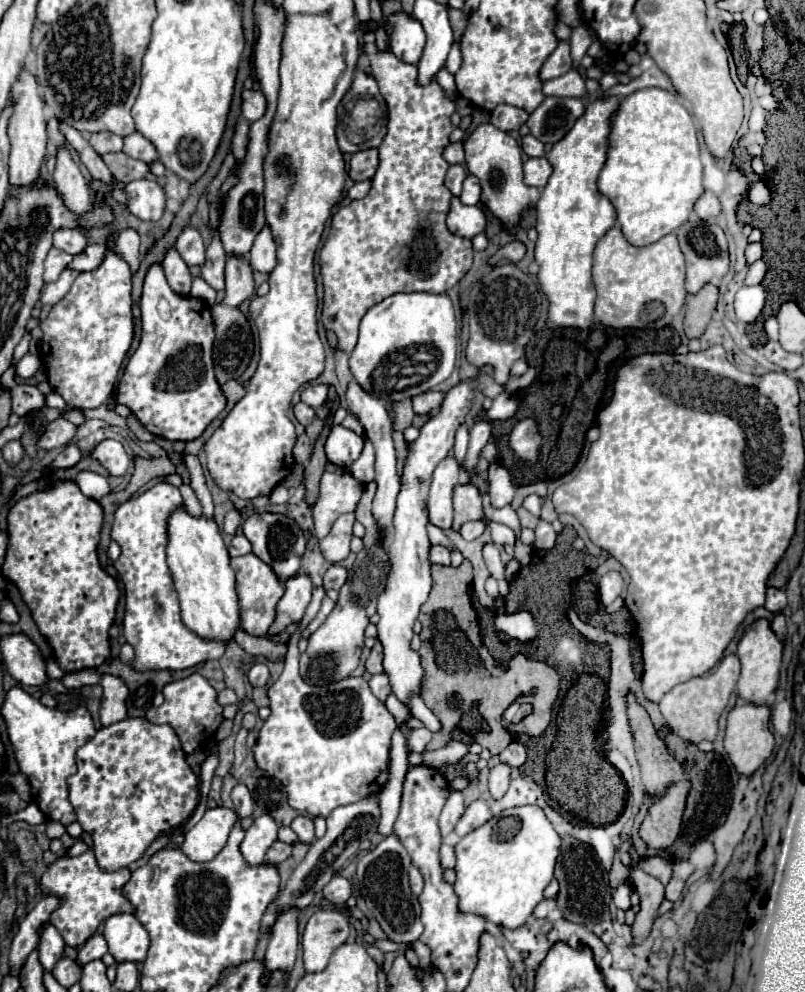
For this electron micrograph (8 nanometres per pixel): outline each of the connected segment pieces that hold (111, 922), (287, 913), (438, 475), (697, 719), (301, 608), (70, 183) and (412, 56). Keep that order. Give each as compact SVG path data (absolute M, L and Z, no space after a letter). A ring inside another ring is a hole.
M134 913L110 915L104 921L104 939L116 961L142 963L146 959L150 937Z
M288 907L278 915L266 949L264 963L268 973L276 969L282 969L286 973L292 971L296 961L296 949L298 949L298 913L300 911L296 911L296 907Z
M452 455L442 459L436 465L436 471L432 473L432 487L428 495L428 509L430 509L430 521L440 527L452 527L452 491L458 485L458 465Z
M728 655L720 661L720 665L714 669L712 675L694 677L668 691L660 701L660 711L670 723L672 733L692 743L700 743L704 739L714 741L718 733L718 719L730 699L730 693L736 691L738 677L740 677L740 659L738 655Z
M298 571L294 577L286 579L284 585L286 585L286 593L276 607L278 615L276 615L276 621L270 629L270 633L278 633L288 623L300 621L312 599L312 579L308 579L308 573Z
M60 147L56 157L56 171L54 171L54 189L62 197L64 205L78 217L84 217L94 207L94 191L90 189L82 169L72 161L68 149Z
M404 13L392 15L390 23L394 25L394 33L390 41L392 53L404 63L418 63L426 43L422 25L414 17L408 17Z

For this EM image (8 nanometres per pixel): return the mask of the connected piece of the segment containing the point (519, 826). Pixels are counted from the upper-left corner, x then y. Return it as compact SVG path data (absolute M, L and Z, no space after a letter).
M522 805L504 809L456 845L454 891L460 899L460 911L482 915L508 929L522 927L544 899L542 891L554 879L558 853L560 835L542 807Z

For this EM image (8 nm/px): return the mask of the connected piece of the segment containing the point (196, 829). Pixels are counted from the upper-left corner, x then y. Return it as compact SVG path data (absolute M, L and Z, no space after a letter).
M226 807L208 809L204 817L186 833L186 839L180 849L192 861L200 861L200 863L210 861L224 849L236 821L238 817L232 809Z

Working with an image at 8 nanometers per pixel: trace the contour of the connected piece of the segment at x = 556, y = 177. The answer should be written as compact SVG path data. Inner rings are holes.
M604 97L596 99L586 105L586 111L580 119L576 119L574 127L560 139L558 143L552 145L550 153L546 155L550 165L554 167L540 201L536 203L536 215L538 215L538 241L536 241L536 263L540 265L538 271L538 283L542 291L546 293L550 301L548 309L548 327L580 327L588 329L594 321L594 299L596 299L596 289L592 283L592 255L598 239L616 223L616 211L606 195L602 195L596 187L596 179L600 169L606 163L606 151L608 151L608 135L612 129L612 119L618 111L620 99L618 97Z

